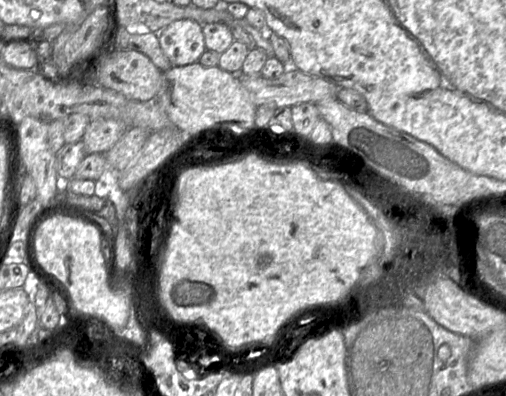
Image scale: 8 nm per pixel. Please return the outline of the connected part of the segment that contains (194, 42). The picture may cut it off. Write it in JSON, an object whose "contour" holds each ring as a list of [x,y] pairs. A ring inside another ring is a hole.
{"contour":[[[180,19],[158,34],[160,47],[172,67],[195,63],[206,50],[202,26],[194,20]]]}

